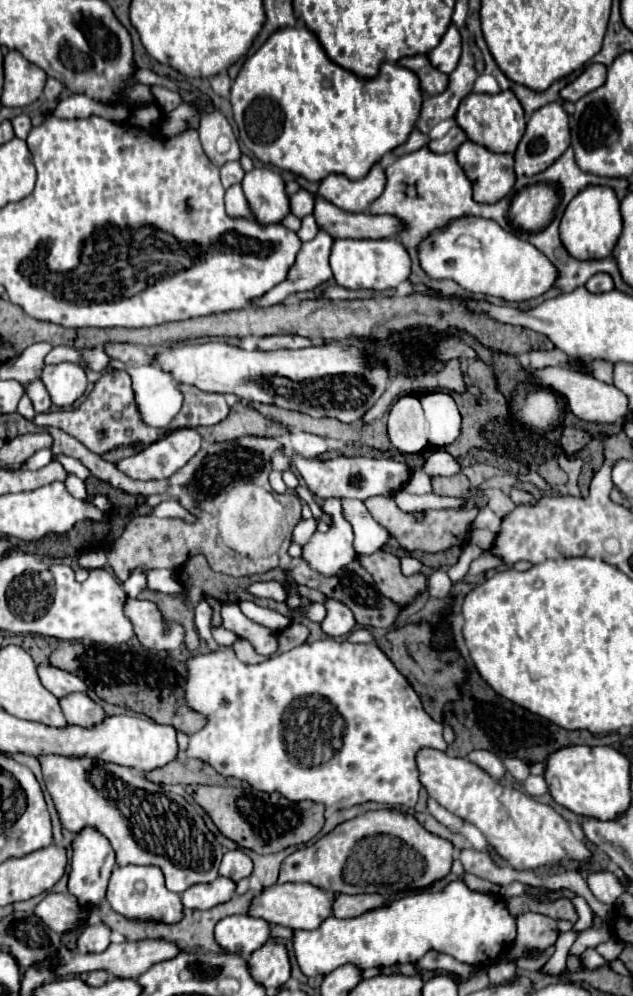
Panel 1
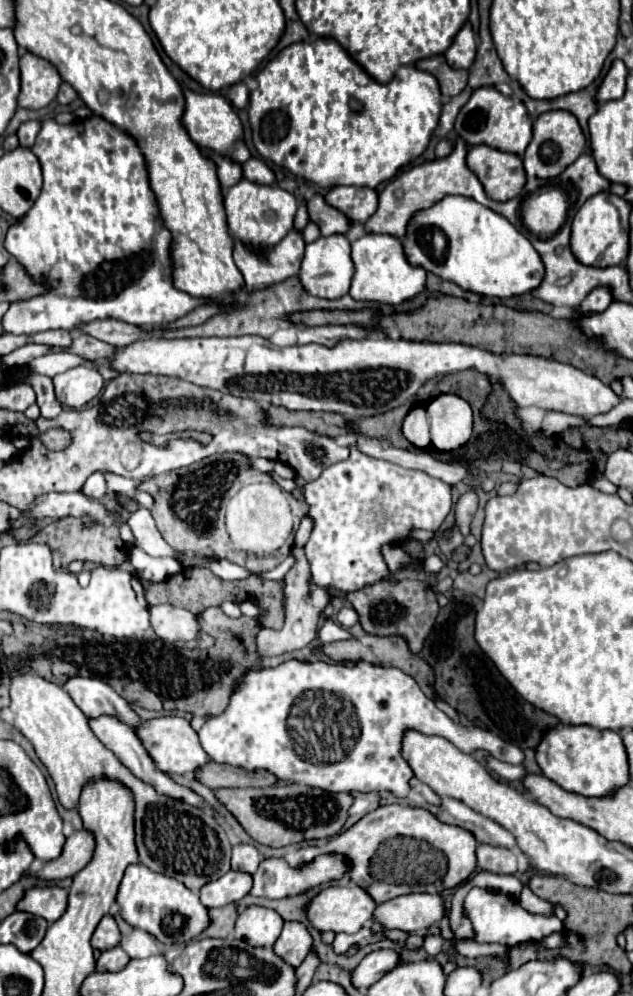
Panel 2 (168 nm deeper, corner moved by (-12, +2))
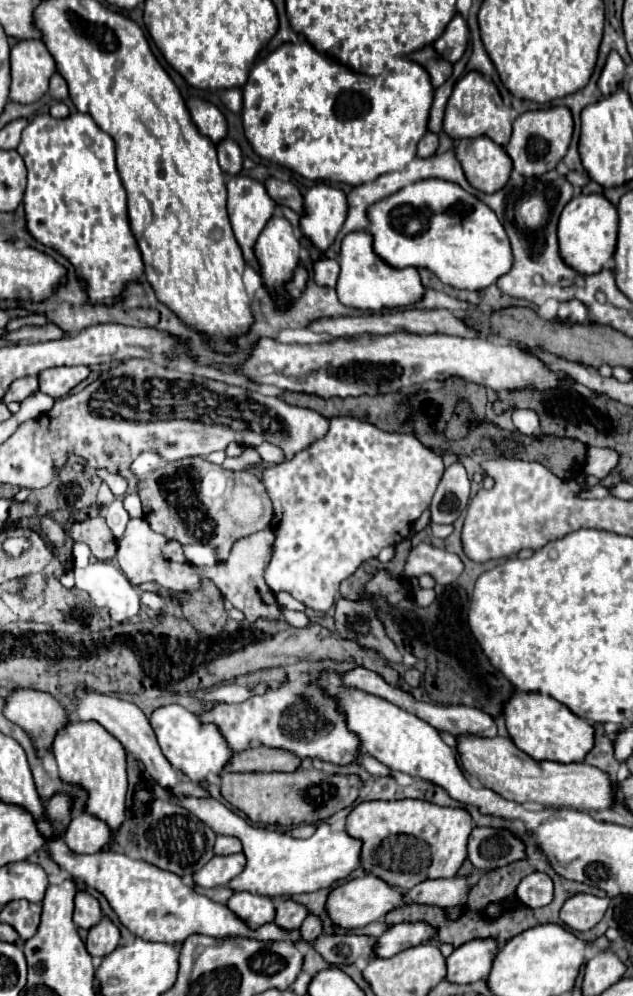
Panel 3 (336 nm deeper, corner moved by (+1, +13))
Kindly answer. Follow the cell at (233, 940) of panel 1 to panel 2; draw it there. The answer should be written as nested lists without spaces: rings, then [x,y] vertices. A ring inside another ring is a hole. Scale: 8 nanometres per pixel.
[[[248,906],[236,920],[236,938],[240,940],[246,940],[250,946],[266,946],[266,948],[272,948],[274,942],[278,940],[280,932],[282,932],[282,916],[270,908],[264,908],[264,906]]]

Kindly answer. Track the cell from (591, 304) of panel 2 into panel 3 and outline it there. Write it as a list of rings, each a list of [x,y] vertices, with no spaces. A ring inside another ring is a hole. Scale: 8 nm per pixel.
[[[571,299],[571,301],[563,301],[559,305],[559,311],[557,311],[557,317],[563,319],[565,323],[583,323],[587,321],[587,315],[589,315],[589,309],[583,301],[579,299]]]

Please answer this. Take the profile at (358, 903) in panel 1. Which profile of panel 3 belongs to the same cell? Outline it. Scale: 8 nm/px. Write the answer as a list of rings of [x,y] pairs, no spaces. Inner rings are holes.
[[[453,877],[453,879],[427,879],[413,889],[405,891],[407,903],[417,905],[435,905],[435,907],[451,907],[463,903],[465,895],[469,891],[467,877]]]

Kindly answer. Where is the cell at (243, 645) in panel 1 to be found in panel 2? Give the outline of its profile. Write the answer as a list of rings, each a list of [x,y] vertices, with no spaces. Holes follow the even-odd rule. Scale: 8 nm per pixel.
[[[294,546],[292,548],[292,556],[294,556],[294,564],[292,568],[286,572],[286,576],[282,578],[284,584],[284,626],[280,630],[270,630],[270,628],[260,628],[258,636],[256,636],[256,644],[258,644],[258,652],[262,656],[280,656],[298,648],[308,646],[318,632],[318,614],[320,610],[328,604],[326,592],[322,588],[316,588],[310,582],[310,568],[308,568],[308,560],[304,556],[304,548]]]

